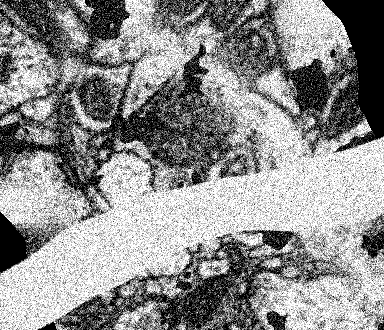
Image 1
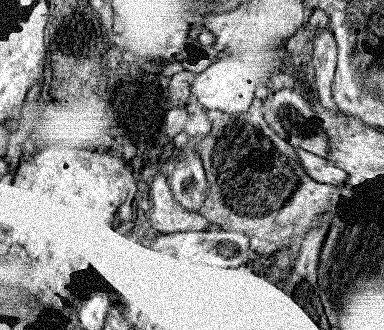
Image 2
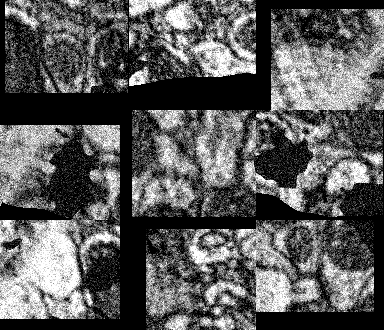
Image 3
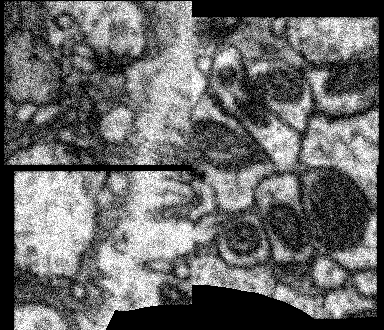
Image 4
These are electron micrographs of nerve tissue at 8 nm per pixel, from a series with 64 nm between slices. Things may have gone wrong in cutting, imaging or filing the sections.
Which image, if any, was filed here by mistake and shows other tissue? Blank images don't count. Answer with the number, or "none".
none

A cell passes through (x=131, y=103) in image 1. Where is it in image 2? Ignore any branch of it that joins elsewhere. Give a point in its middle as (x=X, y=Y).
(x=326, y=173)

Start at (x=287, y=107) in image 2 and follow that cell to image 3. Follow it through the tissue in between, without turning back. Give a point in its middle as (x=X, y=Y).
(x=67, y=59)

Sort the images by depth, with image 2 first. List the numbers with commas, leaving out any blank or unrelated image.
2, 1, 4, 3

